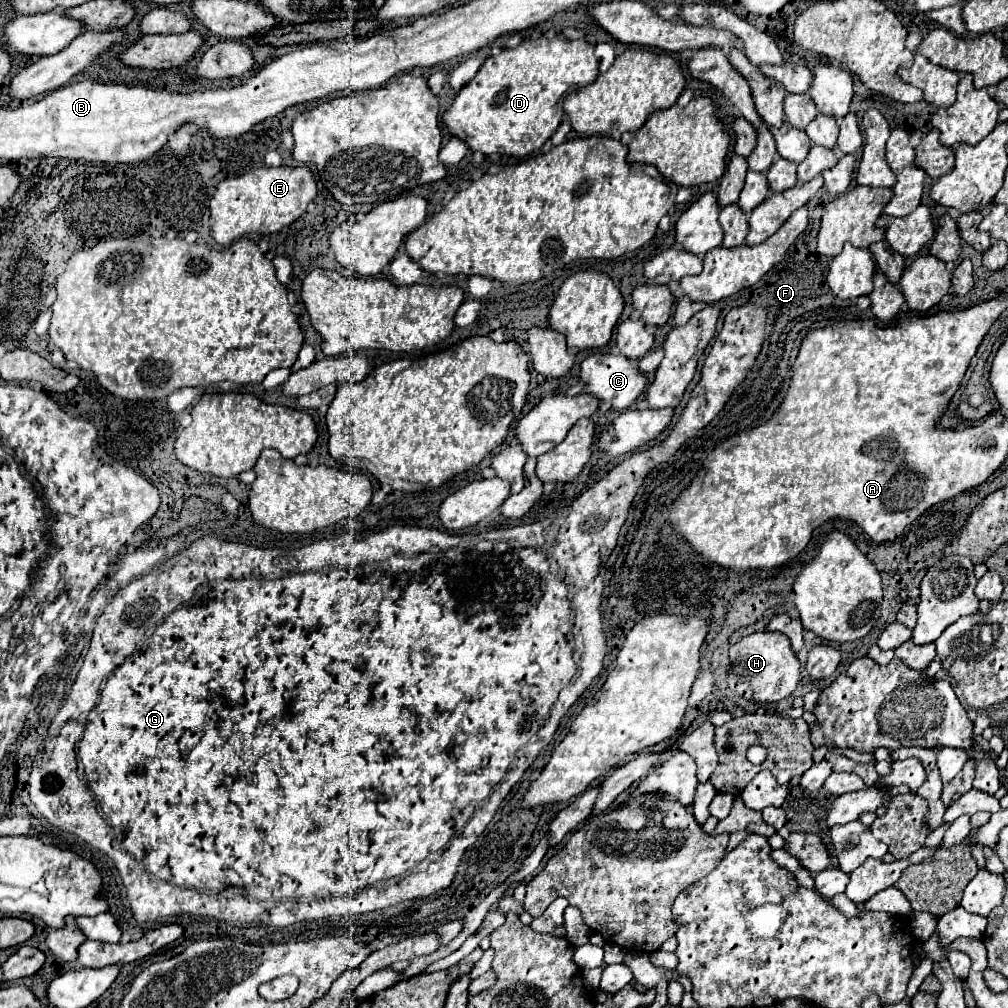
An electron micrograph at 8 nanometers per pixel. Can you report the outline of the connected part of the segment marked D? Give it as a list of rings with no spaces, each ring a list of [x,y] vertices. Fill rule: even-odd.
[[[538,37],[538,39],[526,39],[514,49],[502,49],[498,55],[492,55],[486,59],[486,63],[480,67],[476,77],[464,85],[452,107],[444,113],[442,121],[450,129],[454,137],[460,137],[472,151],[482,151],[484,155],[492,153],[504,153],[504,155],[516,155],[526,157],[532,151],[538,151],[558,129],[564,109],[562,101],[566,93],[584,87],[592,83],[598,77],[598,59],[594,57],[594,45],[582,39],[566,39],[566,37]]]

